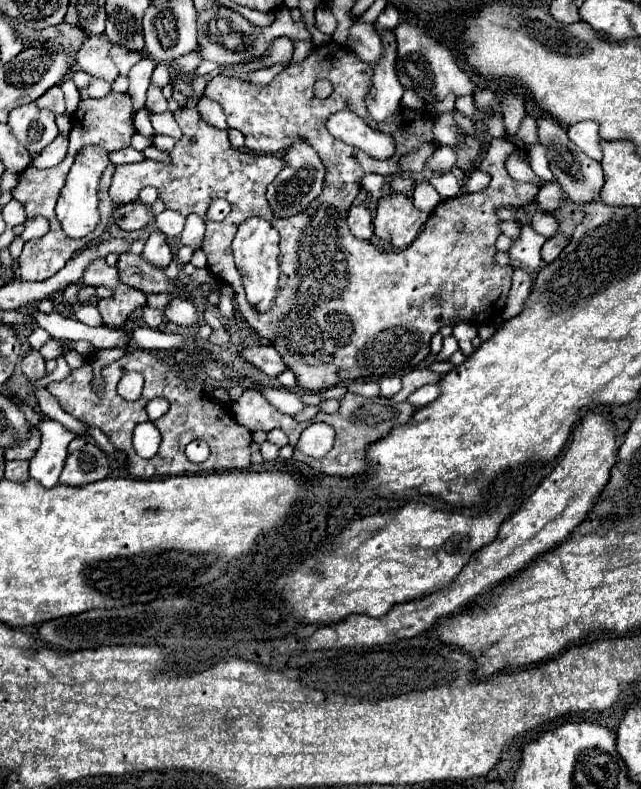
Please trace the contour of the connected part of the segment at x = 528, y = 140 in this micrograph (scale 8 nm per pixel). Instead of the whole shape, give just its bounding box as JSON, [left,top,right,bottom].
[518,115,538,145]

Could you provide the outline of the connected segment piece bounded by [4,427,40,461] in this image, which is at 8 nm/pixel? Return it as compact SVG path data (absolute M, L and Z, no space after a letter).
M32 427L32 433L28 437L28 441L20 441L20 445L12 445L12 449L4 449L6 453L6 459L12 461L12 459L32 459L34 453L36 453L36 447L38 447L38 441L40 439L40 433L36 431L36 427Z

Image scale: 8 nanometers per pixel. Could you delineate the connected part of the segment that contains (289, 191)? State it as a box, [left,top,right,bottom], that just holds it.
[268,139,324,217]

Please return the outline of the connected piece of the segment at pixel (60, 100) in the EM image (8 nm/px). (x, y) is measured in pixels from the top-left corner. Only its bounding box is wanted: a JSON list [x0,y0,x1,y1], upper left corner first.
[34,85,66,115]

